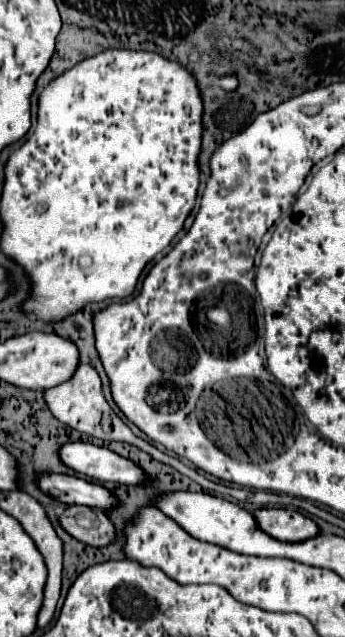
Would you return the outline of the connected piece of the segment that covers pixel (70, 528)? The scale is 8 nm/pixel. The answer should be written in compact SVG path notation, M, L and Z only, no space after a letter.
M66 506L58 516L60 526L76 540L88 546L106 546L114 540L114 526L100 508Z

